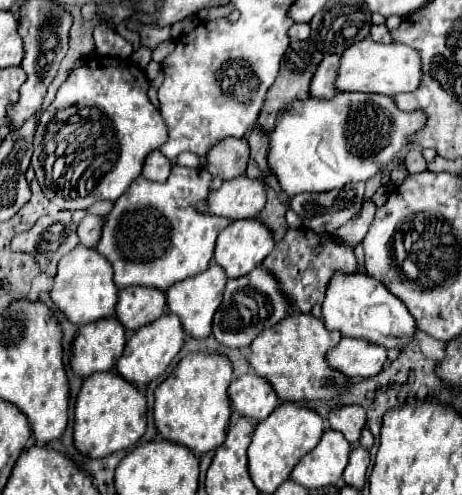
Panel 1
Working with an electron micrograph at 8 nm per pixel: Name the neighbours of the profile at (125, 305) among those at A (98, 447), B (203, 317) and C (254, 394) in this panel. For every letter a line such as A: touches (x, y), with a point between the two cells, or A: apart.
A: apart
B: touches (166, 300)
C: apart

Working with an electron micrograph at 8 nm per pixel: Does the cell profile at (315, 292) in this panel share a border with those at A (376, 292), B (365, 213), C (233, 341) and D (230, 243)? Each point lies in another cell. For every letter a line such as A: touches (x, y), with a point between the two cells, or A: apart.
A: touches (331, 278)
B: touches (341, 242)
C: touches (278, 286)
D: touches (268, 253)

